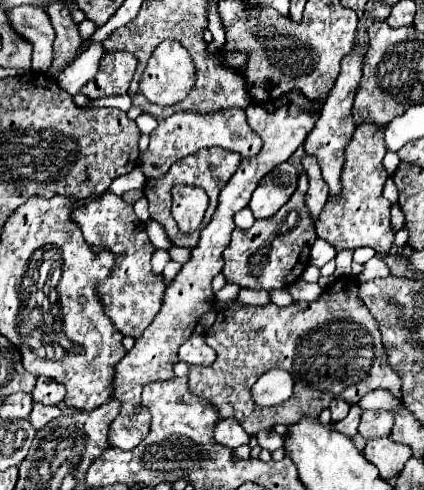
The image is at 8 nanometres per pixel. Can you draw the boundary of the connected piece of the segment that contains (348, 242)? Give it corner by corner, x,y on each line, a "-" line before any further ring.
362,122
356,126
352,144
348,144
346,150
346,162
344,162
344,174
342,174
342,186
344,194
340,198
332,198
324,206
320,218
316,220
316,234
318,238
326,240
340,250
356,250
360,246
370,246
376,252
390,254
394,246
394,230
390,224
390,200
382,196
384,182
388,178
388,172
382,166
382,158
386,154
384,148
384,128
372,126
370,122

